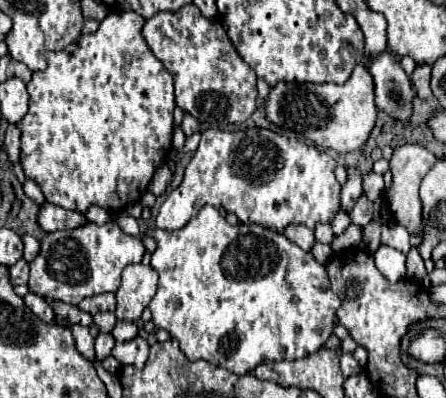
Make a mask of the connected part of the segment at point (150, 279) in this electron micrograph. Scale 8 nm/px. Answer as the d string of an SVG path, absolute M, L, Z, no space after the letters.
M131 264L123 270L123 282L117 290L117 320L135 322L151 302L157 290L157 272L145 264Z

